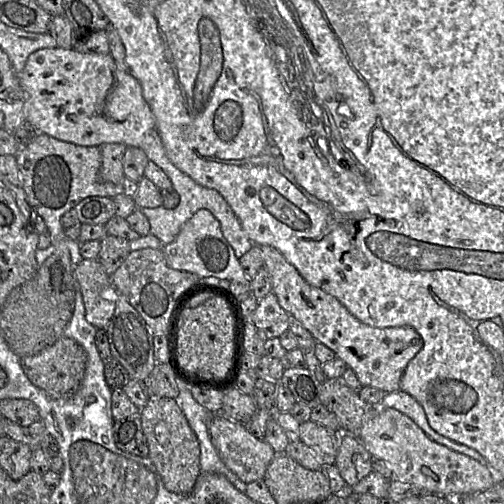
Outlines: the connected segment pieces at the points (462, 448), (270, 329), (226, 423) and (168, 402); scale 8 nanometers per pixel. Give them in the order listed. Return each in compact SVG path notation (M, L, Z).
M398 390L387 393L382 401L381 406L394 408L404 413L409 418L411 418L435 442L442 444L449 449L469 456L480 463L486 464L487 460L475 449L451 440L436 432L430 426L422 405L407 392Z
M269 293L259 300L250 321L264 333L265 339L279 338L289 330L292 319L281 307L274 293Z
M214 414L209 427L211 442L225 466L246 484L263 479L266 469L276 452L265 441L253 436L244 424L233 421L222 414Z
M149 398L138 415L148 444L148 457L165 488L173 493L190 496L201 473L200 446L178 402L171 398Z

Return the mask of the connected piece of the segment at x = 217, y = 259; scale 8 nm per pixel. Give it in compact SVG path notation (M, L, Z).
M200 209L186 221L175 240L163 245L168 266L172 269L191 272L199 278L216 277L250 286L250 280L244 274L239 259L222 234L219 221L206 209Z

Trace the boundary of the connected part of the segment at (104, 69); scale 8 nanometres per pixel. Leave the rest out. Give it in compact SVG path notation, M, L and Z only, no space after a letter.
M43 48L27 58L20 74L20 83L26 94L26 117L39 133L80 146L102 146L107 143L140 147L145 137L156 130L152 110L143 96L139 81L115 64L112 56L80 53L74 49Z

